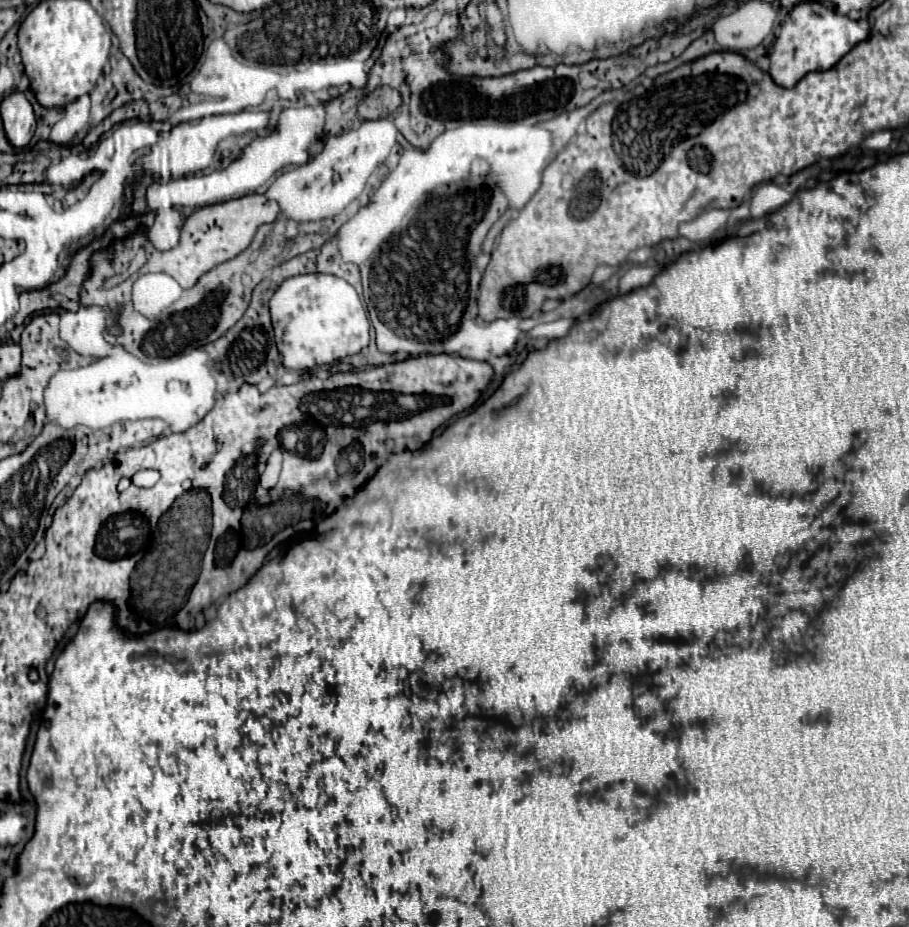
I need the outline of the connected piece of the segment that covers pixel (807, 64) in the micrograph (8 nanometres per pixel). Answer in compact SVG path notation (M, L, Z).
M799 3L781 27L781 33L769 53L769 75L771 79L785 89L795 87L795 83L811 71L831 69L845 53L849 53L859 41L869 37L869 29L857 21L839 15L825 7L823 3Z

